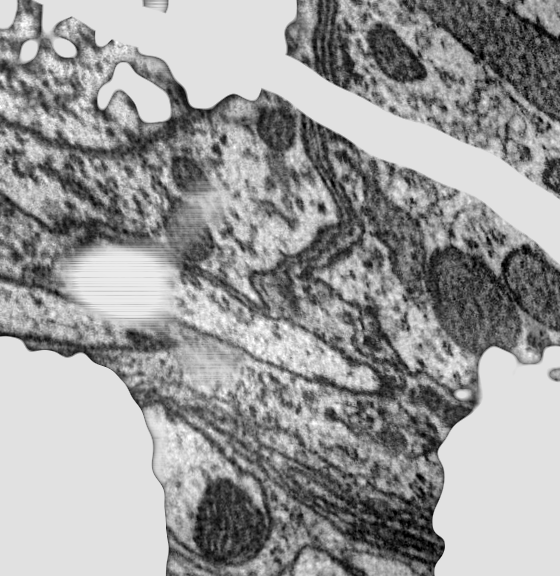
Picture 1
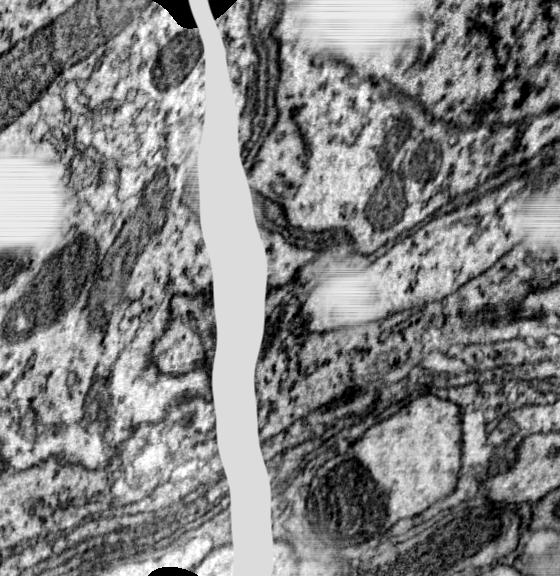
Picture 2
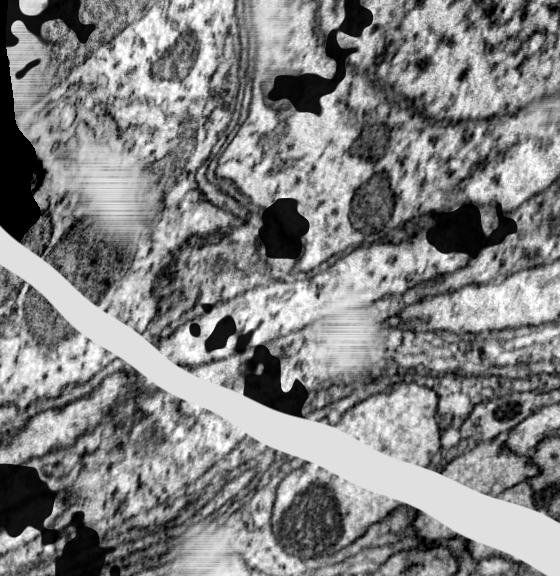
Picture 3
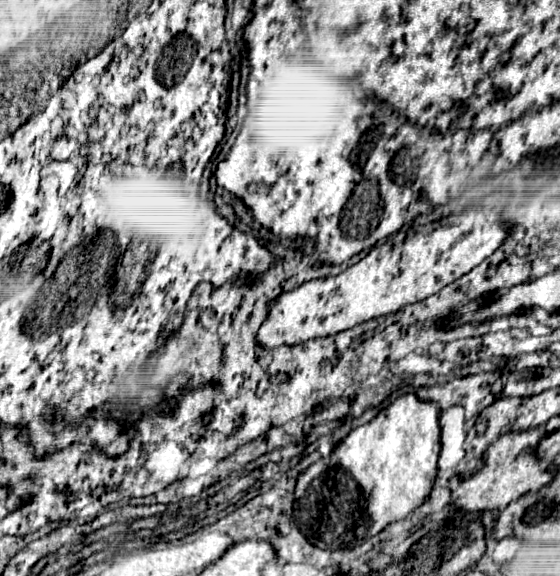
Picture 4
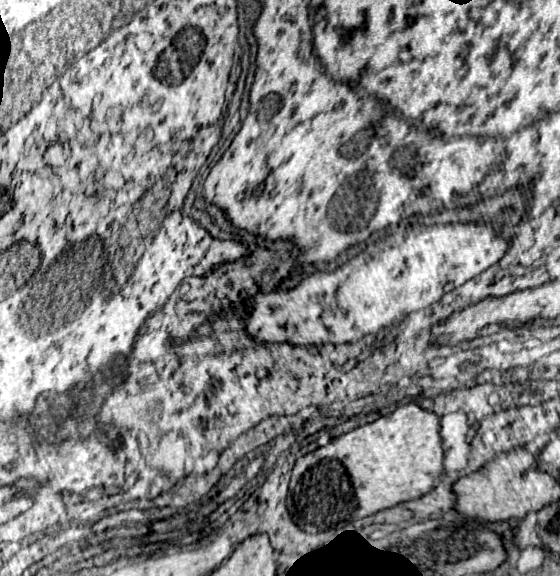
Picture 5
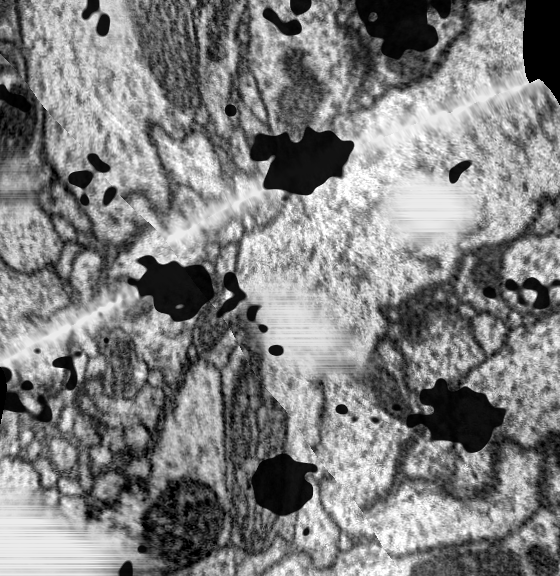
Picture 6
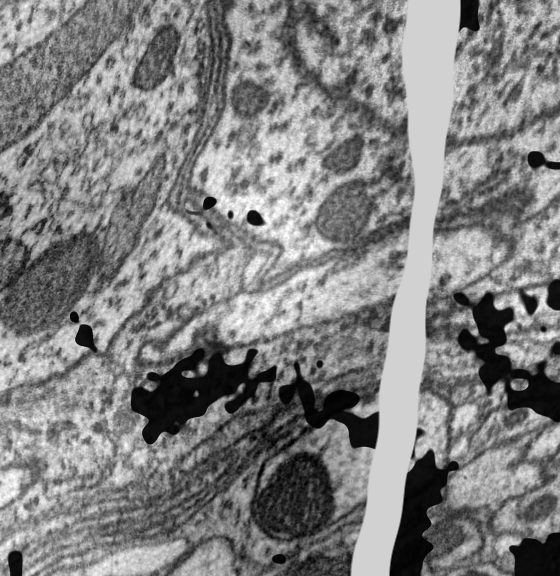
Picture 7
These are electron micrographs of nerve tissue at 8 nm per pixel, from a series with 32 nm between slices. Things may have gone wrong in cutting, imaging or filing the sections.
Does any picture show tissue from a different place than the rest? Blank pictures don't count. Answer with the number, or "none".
6

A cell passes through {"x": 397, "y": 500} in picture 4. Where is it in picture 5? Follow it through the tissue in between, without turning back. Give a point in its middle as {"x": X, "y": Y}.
{"x": 380, "y": 463}

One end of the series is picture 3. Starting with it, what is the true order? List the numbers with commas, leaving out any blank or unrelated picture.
3, 1, 7, 5, 4, 2

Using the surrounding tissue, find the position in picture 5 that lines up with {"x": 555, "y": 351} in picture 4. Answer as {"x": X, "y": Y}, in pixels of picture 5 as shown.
{"x": 547, "y": 363}

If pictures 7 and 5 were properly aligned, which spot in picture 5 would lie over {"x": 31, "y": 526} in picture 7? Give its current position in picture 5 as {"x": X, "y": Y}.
{"x": 47, "y": 534}

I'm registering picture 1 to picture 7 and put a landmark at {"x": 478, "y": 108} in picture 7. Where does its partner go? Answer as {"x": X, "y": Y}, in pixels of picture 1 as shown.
{"x": 89, "y": 119}

